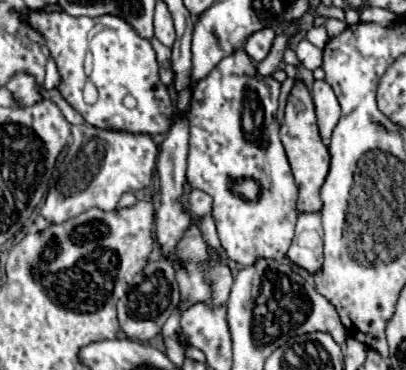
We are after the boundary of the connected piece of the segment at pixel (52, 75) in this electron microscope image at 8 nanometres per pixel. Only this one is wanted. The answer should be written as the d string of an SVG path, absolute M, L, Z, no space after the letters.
M50 58L48 64L46 64L46 82L44 82L44 88L52 90L52 88L58 88L58 84L60 84L60 74L58 74L58 68L56 68L54 60Z

